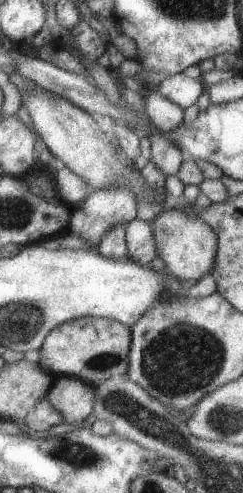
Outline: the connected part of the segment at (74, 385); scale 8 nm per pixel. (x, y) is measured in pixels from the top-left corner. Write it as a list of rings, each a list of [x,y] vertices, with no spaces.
[[[57,377],[46,399],[65,423],[80,424],[93,413],[94,388],[75,378]]]

